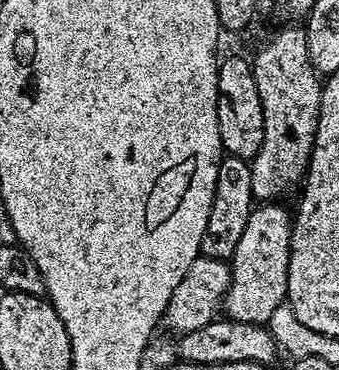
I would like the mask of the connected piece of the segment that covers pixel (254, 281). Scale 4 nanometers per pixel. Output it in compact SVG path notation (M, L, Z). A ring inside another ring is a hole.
M278 202L259 203L248 218L248 226L244 226L244 234L229 261L230 289L226 291L224 312L231 320L266 326L276 306L287 303L292 212L282 206Z

